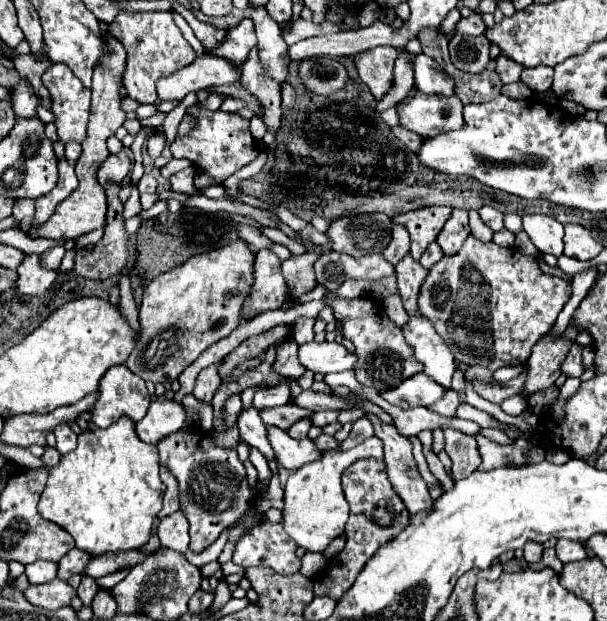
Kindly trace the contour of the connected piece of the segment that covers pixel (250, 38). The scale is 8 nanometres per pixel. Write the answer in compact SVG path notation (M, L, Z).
M244 18L236 28L232 28L220 46L206 50L206 54L216 56L216 58L224 58L228 60L232 66L242 66L248 58L250 48L256 46L256 36L254 36L254 24L250 18Z

